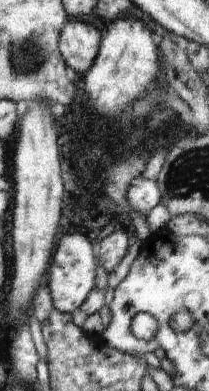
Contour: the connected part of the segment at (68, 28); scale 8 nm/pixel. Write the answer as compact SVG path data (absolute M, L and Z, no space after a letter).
M68 21L62 27L58 46L65 65L77 75L85 75L92 66L102 42L102 35L90 23Z

